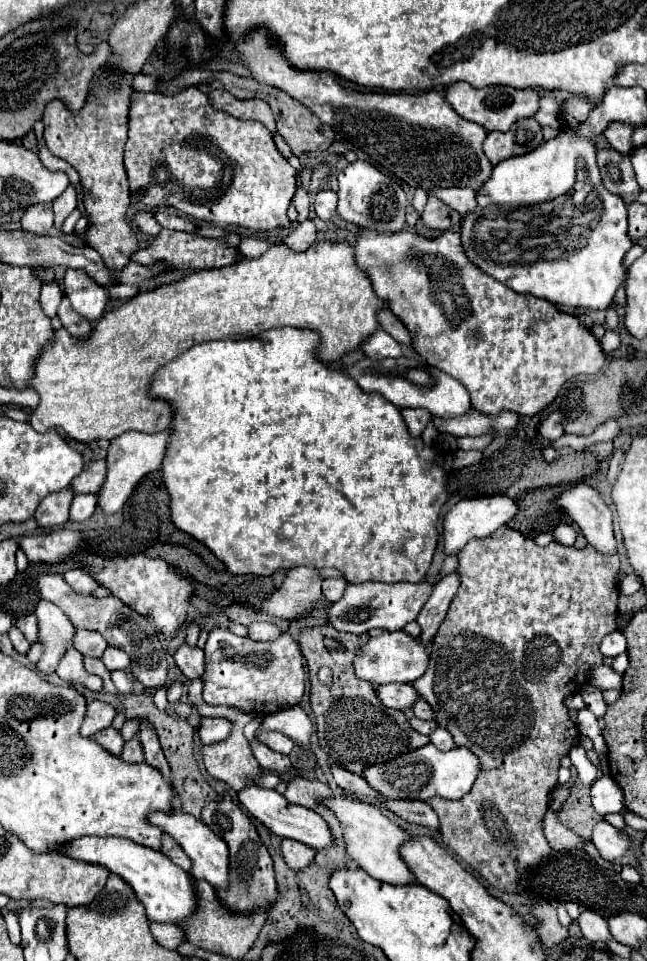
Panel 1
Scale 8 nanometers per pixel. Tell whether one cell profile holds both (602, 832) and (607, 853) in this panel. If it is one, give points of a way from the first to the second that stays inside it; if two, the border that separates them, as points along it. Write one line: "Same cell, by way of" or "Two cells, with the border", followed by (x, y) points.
Same cell, by way of (603, 843)

